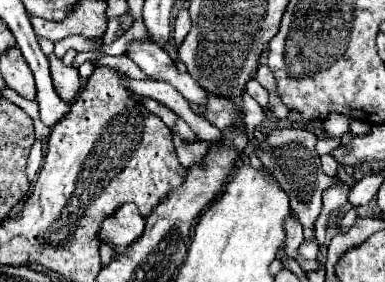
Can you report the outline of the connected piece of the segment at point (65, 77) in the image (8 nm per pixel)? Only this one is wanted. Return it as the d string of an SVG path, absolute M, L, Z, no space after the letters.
M54 54L48 56L48 62L50 62L50 74L52 74L52 82L54 82L54 90L56 94L70 102L74 96L78 96L80 92L80 76L78 76L78 70L72 68L72 66L64 66L60 58L56 58Z

